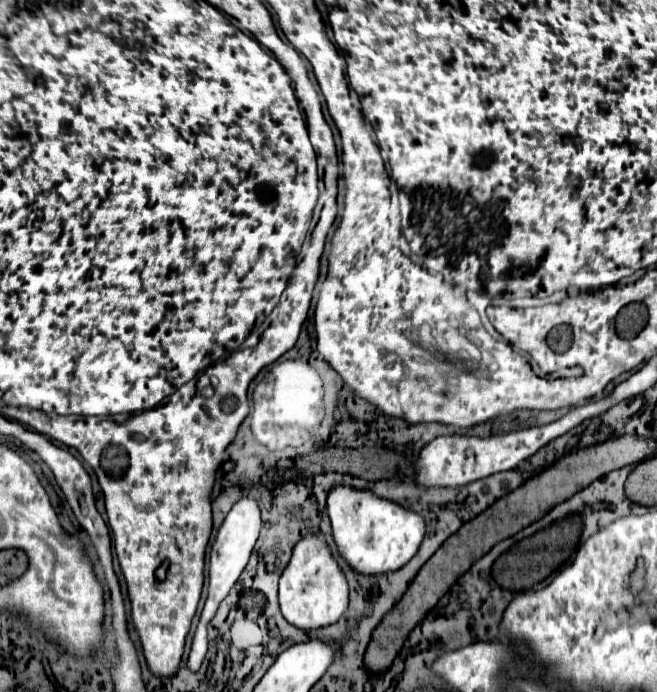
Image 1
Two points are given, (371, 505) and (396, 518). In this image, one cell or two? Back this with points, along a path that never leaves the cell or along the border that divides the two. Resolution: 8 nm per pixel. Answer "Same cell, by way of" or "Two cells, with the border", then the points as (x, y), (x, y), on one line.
Same cell, by way of (384, 513)

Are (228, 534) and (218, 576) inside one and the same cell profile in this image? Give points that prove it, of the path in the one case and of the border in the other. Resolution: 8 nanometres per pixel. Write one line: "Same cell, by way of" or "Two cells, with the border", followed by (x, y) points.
Same cell, by way of (234, 555)

